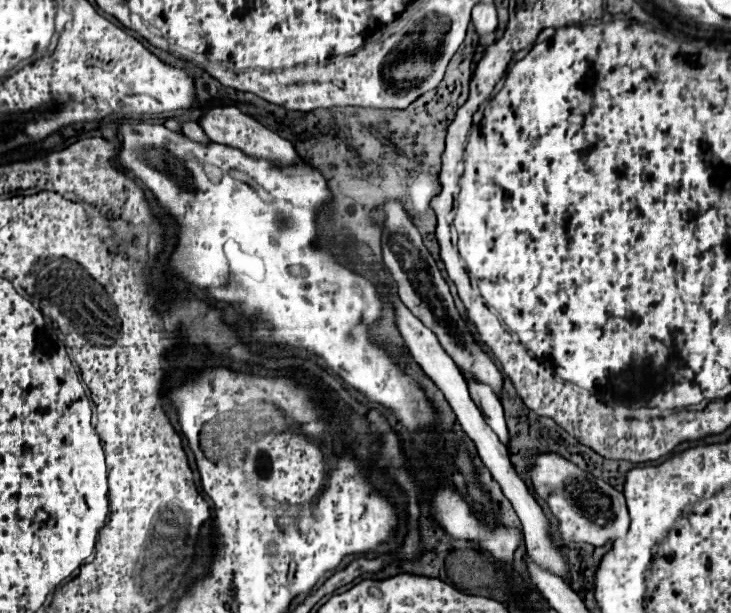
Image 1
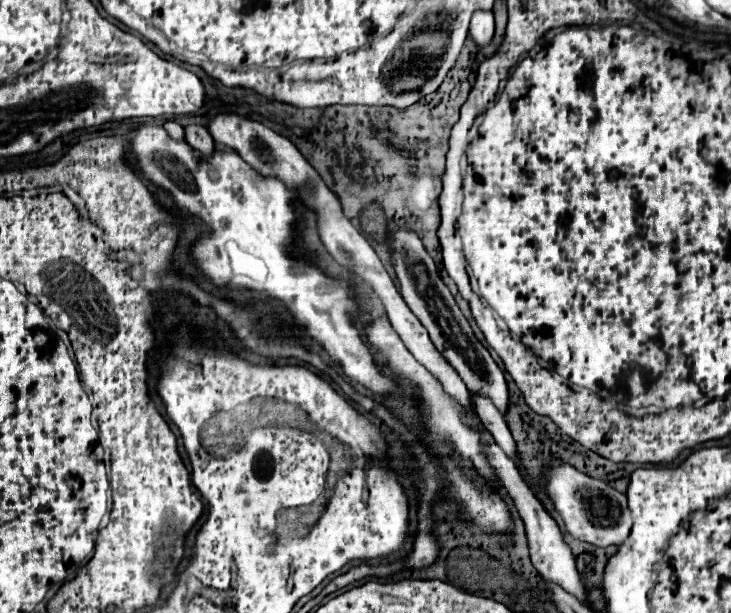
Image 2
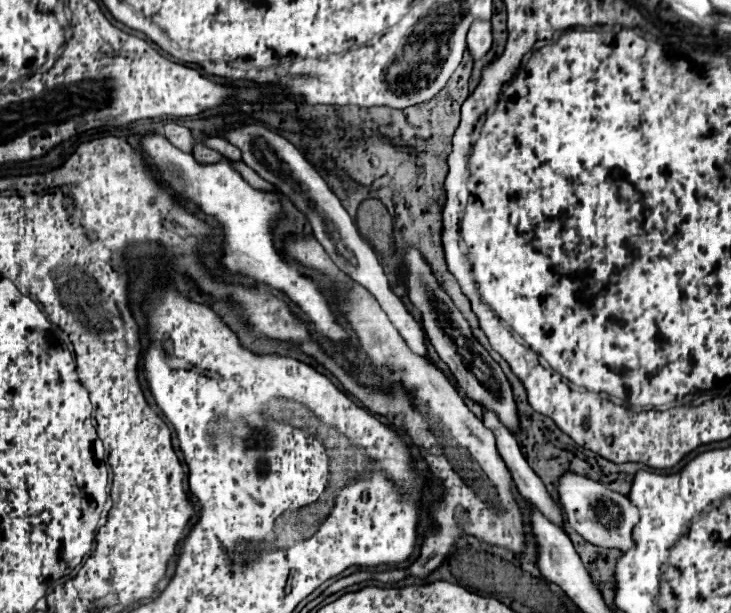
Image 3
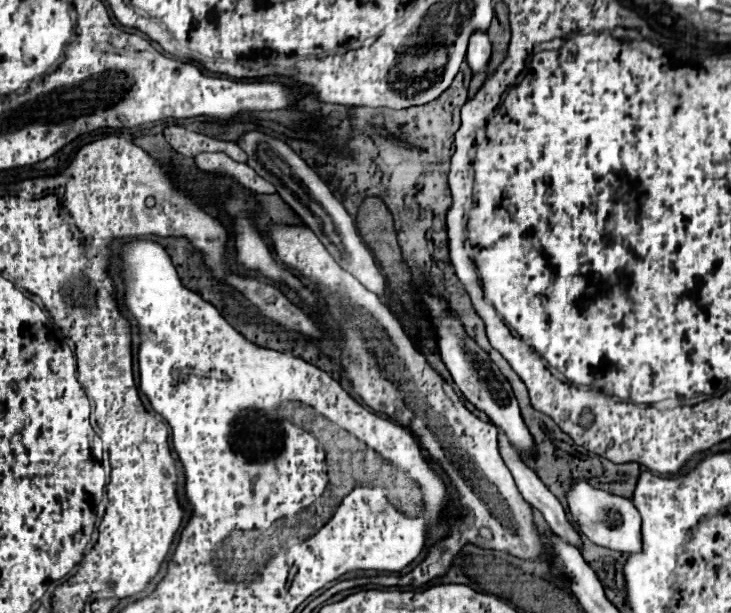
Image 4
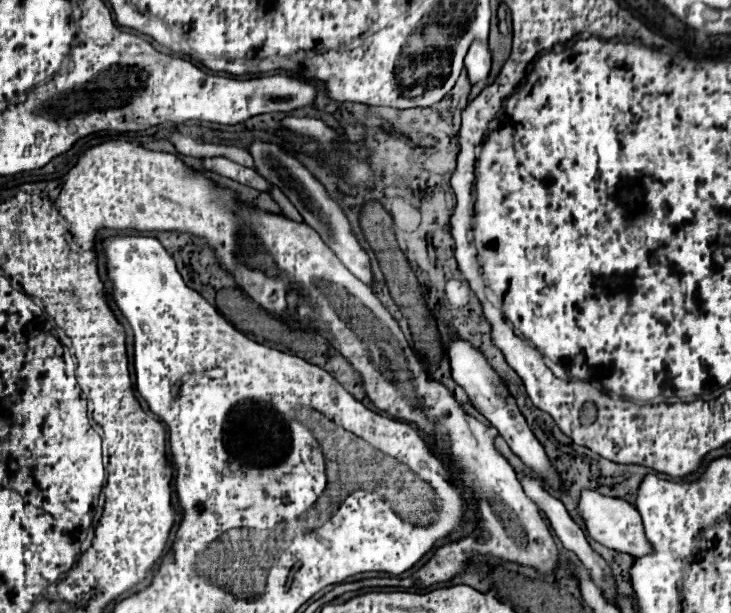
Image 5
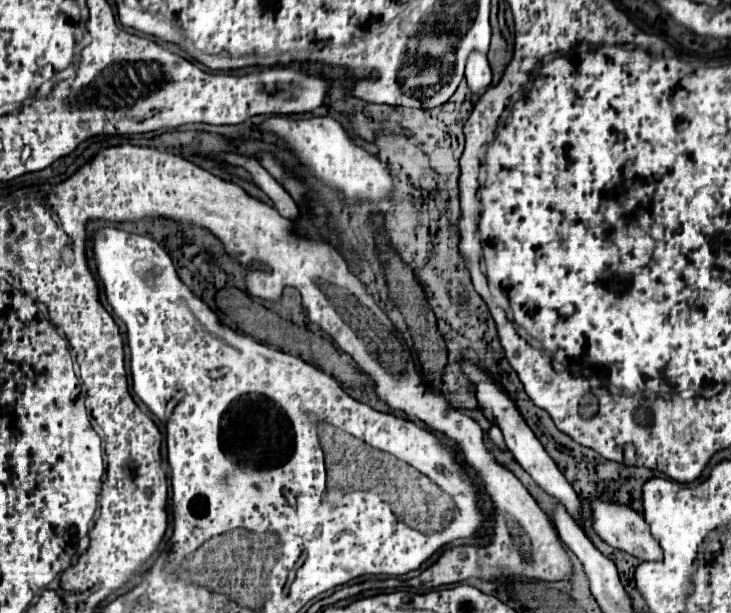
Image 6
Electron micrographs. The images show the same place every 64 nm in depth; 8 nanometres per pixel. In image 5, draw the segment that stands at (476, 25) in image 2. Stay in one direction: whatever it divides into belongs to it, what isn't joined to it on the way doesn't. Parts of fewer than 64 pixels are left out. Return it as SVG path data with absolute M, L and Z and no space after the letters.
M474 40L468 54L466 54L466 60L464 60L466 68L468 68L468 78L470 82L480 82L480 80L486 80L488 78L488 72L490 72L490 50L488 50L488 44L486 42L480 42L480 40Z

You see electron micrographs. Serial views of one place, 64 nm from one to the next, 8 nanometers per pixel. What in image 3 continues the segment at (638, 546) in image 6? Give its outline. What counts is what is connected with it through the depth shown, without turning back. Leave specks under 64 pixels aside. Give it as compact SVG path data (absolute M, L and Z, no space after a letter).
M566 472L556 482L558 490L558 504L562 512L566 512L566 522L572 526L586 542L602 548L618 548L630 550L632 542L632 528L638 524L638 510L630 504L630 500L618 492L608 490L604 484L596 484L596 480L588 480L584 476L576 476L574 472Z

